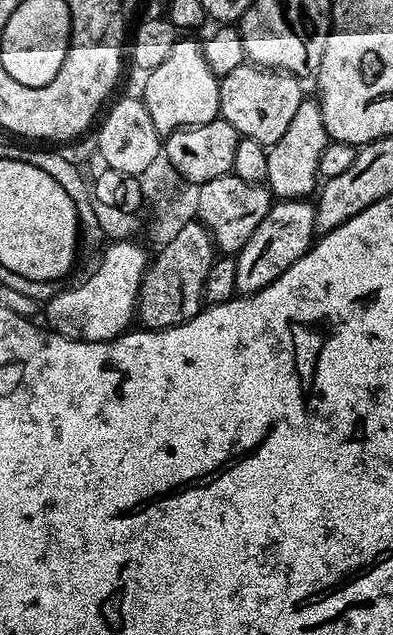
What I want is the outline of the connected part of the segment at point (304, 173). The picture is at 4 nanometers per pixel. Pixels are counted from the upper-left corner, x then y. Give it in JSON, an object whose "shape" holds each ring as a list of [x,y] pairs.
{"shape":[[[304,97],[303,103],[297,108],[289,128],[267,151],[269,160],[269,176],[266,185],[276,199],[306,199],[317,190],[319,177],[319,161],[321,152],[325,152],[329,139],[325,120],[321,120],[321,108],[314,97]]]}

